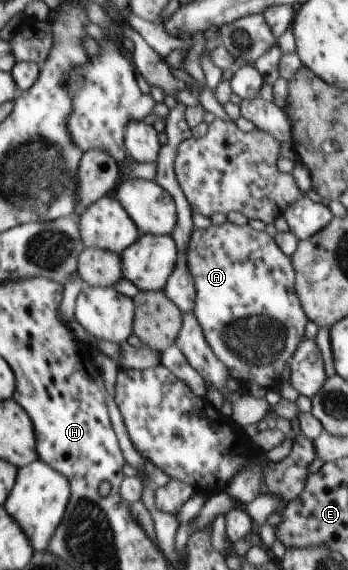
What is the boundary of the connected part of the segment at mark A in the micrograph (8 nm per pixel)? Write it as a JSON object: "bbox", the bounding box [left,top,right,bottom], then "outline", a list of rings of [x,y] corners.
{"bbox":[187,221,309,390],"outline":[[[229,221],[210,225],[207,229],[194,227],[187,243],[187,269],[196,289],[193,314],[201,327],[207,344],[217,359],[227,367],[232,379],[239,383],[257,383],[275,390],[287,363],[290,363],[299,343],[305,339],[309,319],[297,298],[295,271],[291,258],[276,245],[274,238],[264,231],[255,231],[249,224],[237,226]]]}

